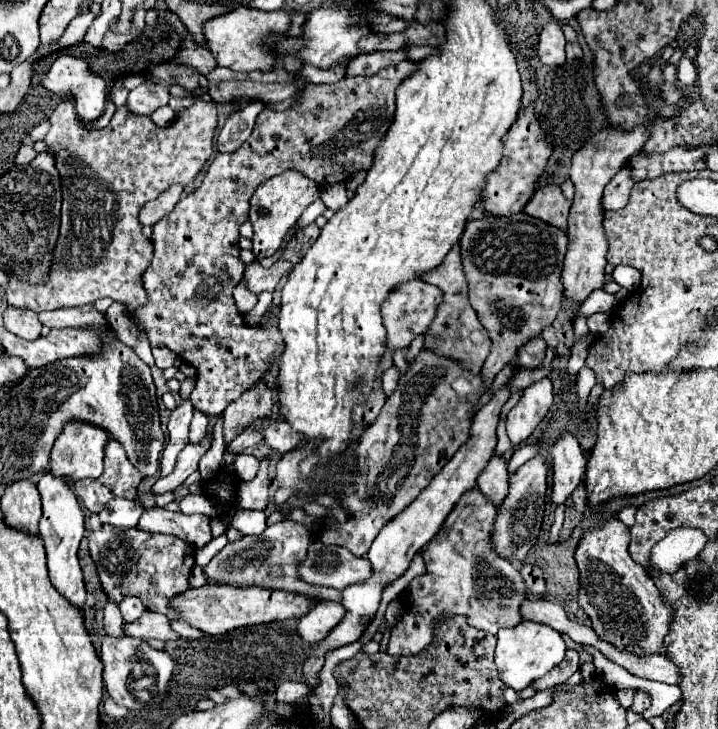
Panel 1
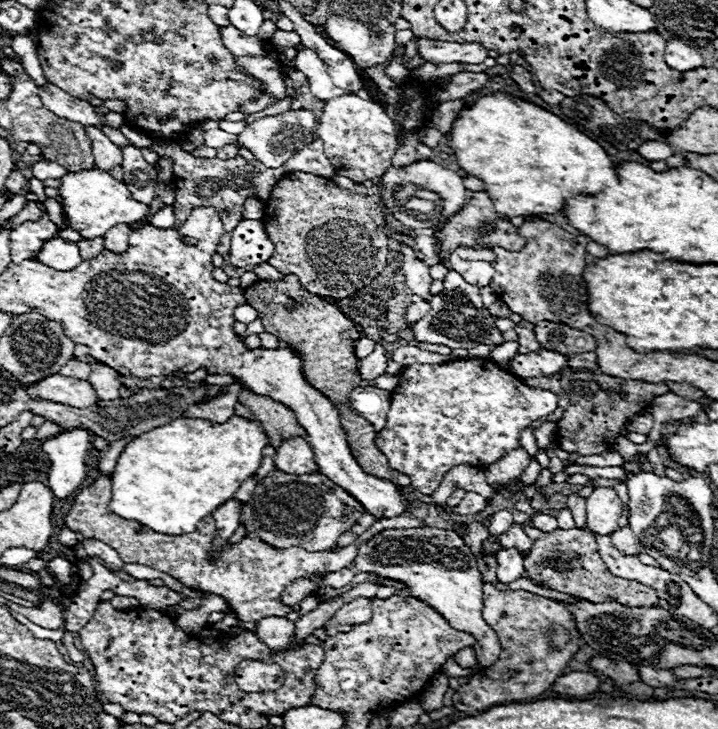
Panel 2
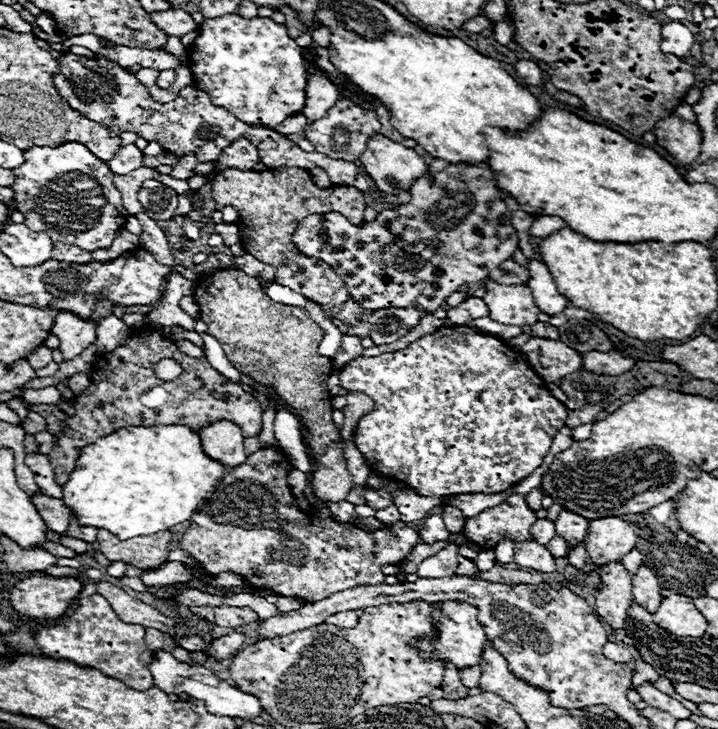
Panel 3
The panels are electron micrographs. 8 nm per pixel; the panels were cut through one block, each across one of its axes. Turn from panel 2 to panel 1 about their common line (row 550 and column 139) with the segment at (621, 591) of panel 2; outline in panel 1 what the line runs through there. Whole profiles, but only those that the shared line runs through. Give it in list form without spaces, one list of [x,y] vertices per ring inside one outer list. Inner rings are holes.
[[[104,524],[98,532],[90,532],[88,544],[102,590],[110,602],[120,604],[126,596],[138,596],[148,610],[166,614],[166,618],[172,622],[178,620],[178,612],[174,612],[170,602],[174,596],[182,594],[182,590],[190,590],[188,576],[194,566],[194,548],[188,542],[168,534],[150,534],[146,540],[144,530],[118,530],[116,526]]]

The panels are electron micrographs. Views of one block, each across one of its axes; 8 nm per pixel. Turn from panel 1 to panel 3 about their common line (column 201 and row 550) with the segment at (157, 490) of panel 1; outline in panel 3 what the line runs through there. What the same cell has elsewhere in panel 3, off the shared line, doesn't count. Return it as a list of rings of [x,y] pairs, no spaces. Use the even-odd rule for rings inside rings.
[[[448,544],[448,548],[440,550],[436,556],[426,558],[416,574],[420,578],[446,578],[454,576],[456,566],[458,566],[458,544]]]

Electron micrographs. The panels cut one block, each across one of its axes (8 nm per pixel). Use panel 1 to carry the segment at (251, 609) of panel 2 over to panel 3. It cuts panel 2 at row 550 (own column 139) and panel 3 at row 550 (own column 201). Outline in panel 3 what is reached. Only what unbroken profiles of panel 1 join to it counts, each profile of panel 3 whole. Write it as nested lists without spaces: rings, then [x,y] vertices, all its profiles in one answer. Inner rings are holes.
[[[98,530],[98,550],[108,558],[108,560],[122,560],[126,564],[132,564],[140,570],[152,570],[168,562],[170,554],[170,544],[174,542],[172,532],[158,532],[154,536],[138,536],[130,540],[119,540],[106,532]]]

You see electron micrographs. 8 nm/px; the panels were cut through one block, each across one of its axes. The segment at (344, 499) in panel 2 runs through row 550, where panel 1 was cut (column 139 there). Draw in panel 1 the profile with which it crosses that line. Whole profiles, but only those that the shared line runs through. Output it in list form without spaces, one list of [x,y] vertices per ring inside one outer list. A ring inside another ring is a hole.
[[[402,60],[394,66],[382,68],[374,76],[342,78],[336,84],[310,84],[306,86],[300,100],[288,110],[262,110],[256,118],[250,138],[236,152],[218,154],[214,158],[214,164],[210,164],[200,190],[188,194],[174,206],[170,214],[166,214],[166,218],[154,224],[154,260],[142,276],[144,288],[150,296],[150,304],[142,306],[134,320],[136,324],[142,322],[146,326],[148,340],[152,346],[170,348],[198,370],[196,388],[192,390],[190,400],[194,408],[202,410],[210,418],[220,416],[230,402],[238,400],[242,392],[258,384],[270,370],[270,366],[278,362],[278,356],[282,356],[284,350],[284,341],[278,330],[276,316],[272,313],[271,321],[264,326],[248,326],[240,310],[234,308],[232,298],[232,290],[240,282],[244,272],[244,264],[238,258],[238,228],[242,222],[248,220],[246,210],[254,190],[264,180],[278,176],[286,170],[298,170],[300,174],[314,178],[314,182],[322,186],[340,184],[348,180],[354,172],[368,170],[374,158],[374,150],[378,142],[386,136],[386,130],[394,118],[394,90],[402,82],[402,78],[406,78],[414,70],[414,62]]]

